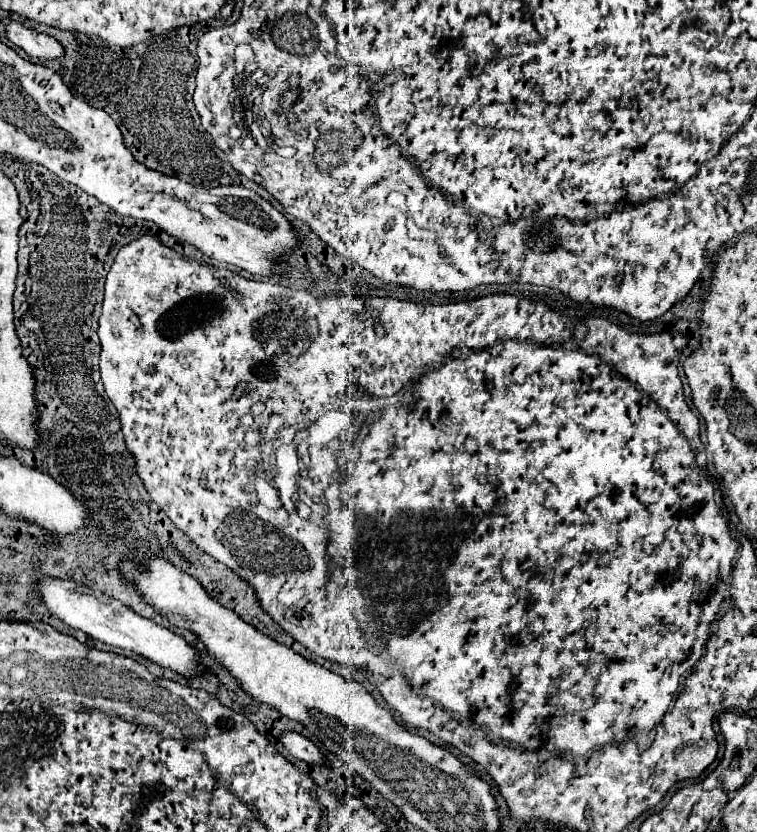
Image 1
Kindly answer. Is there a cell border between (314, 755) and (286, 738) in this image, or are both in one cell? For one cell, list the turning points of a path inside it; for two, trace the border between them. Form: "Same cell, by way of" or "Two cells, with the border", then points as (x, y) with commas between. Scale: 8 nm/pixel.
Same cell, by way of (304, 755)

